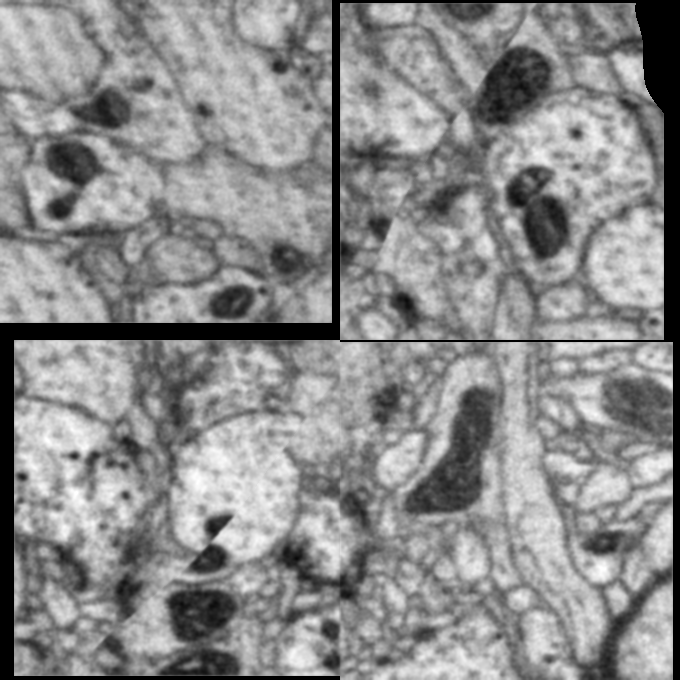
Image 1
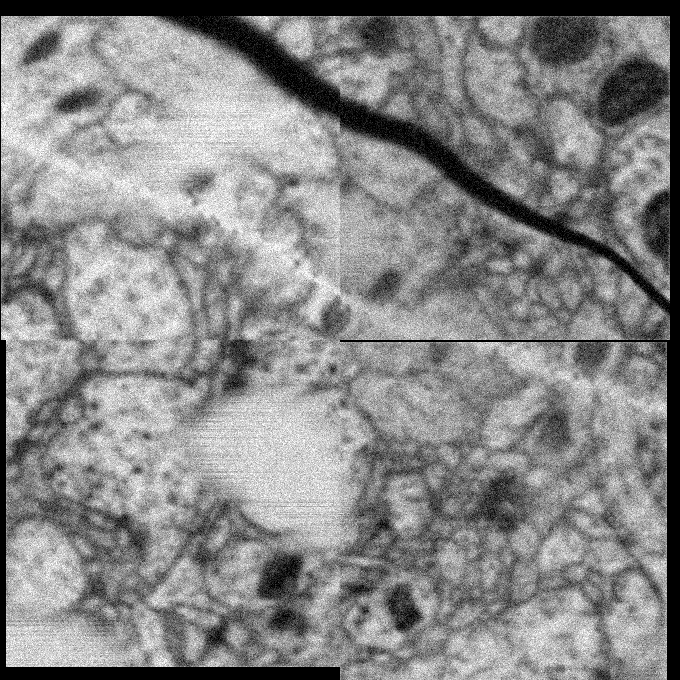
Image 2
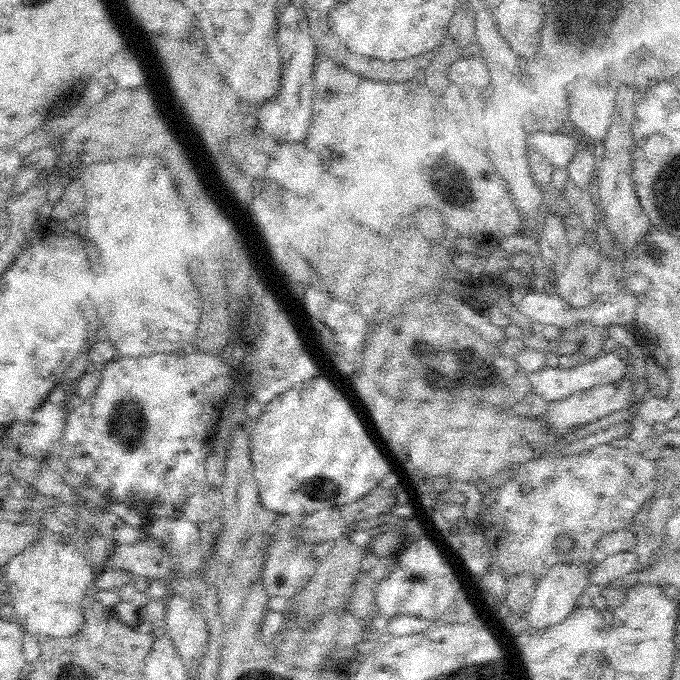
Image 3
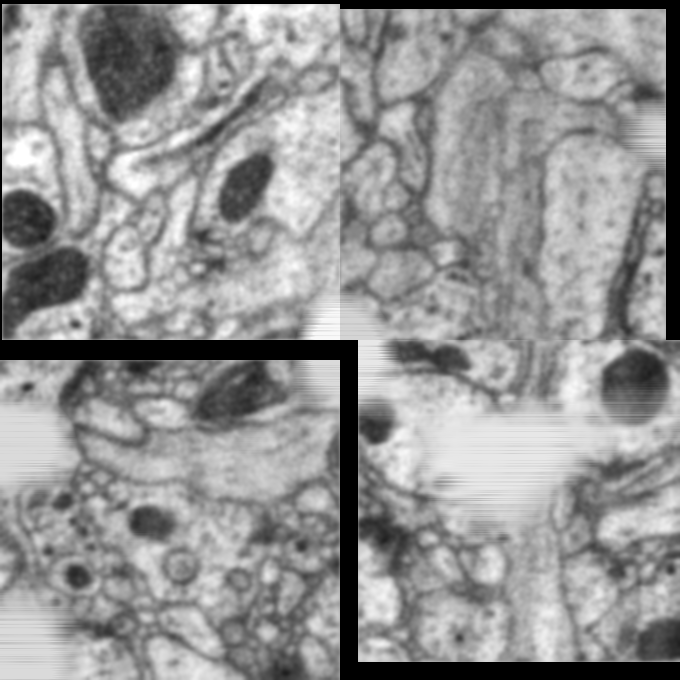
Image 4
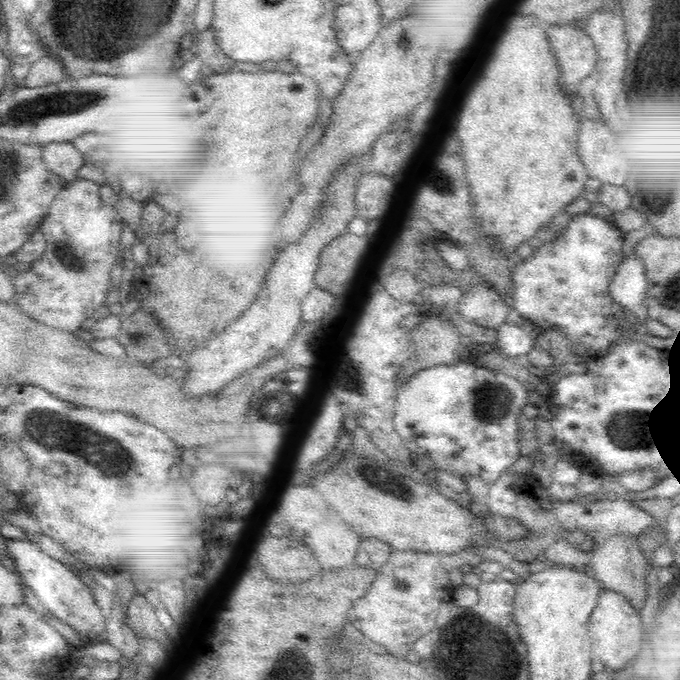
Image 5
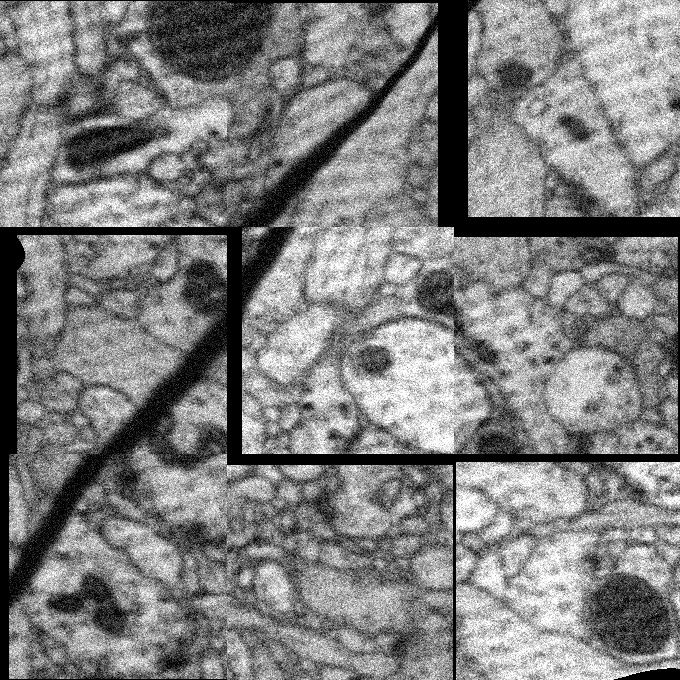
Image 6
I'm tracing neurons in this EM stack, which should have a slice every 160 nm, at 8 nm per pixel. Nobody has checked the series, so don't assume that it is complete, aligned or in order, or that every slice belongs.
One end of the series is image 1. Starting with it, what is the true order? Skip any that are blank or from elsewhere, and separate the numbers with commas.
1, 2, 3, 4, 5, 6

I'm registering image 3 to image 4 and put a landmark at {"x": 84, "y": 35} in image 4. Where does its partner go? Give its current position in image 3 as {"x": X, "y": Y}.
{"x": 620, "y": 8}

